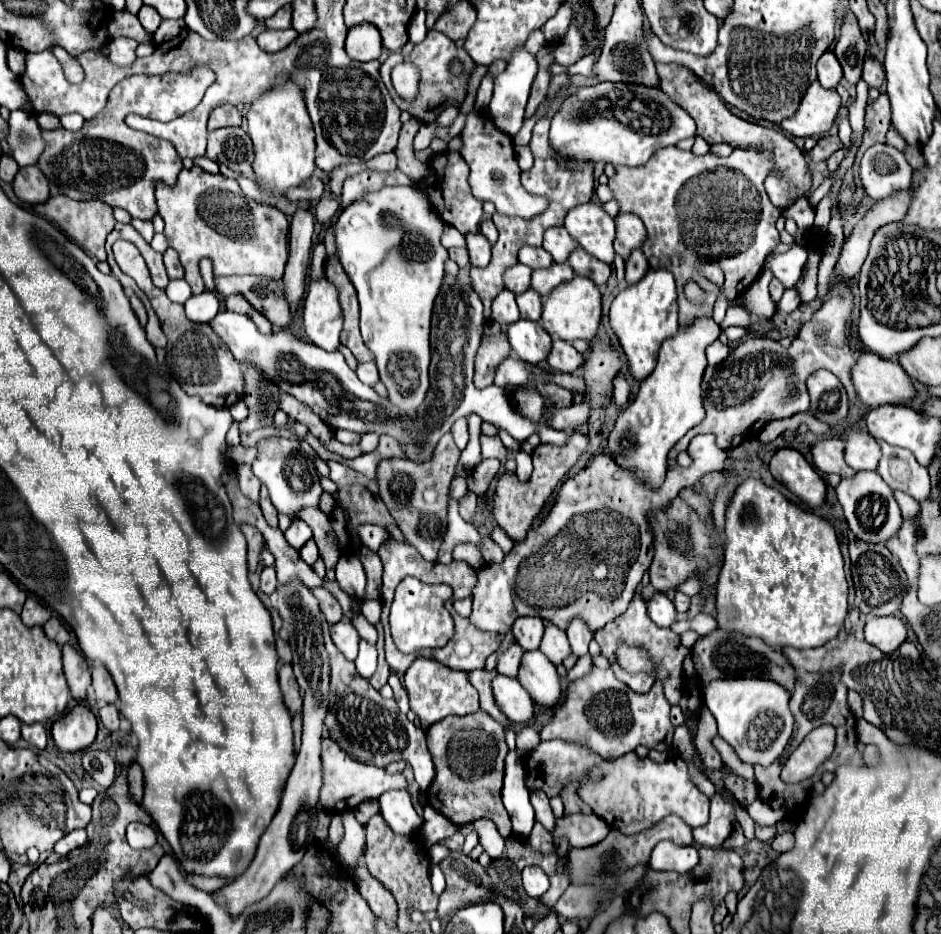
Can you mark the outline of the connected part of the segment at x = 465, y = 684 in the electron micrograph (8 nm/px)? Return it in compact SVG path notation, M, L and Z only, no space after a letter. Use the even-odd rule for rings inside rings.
M418 658L412 664L412 668L406 670L404 686L406 686L408 696L410 696L410 708L420 718L422 728L428 728L434 722L446 718L450 714L464 716L464 714L472 714L472 712L478 710L478 694L470 686L466 672L452 670L452 668L448 668L448 666L444 666L444 664L436 662L436 660Z

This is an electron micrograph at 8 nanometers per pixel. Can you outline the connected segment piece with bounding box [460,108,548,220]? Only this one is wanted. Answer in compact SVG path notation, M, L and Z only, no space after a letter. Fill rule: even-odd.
M472 108L466 116L466 126L460 134L462 148L460 154L470 166L470 188L472 194L480 200L494 202L496 210L504 216L520 216L524 220L532 220L532 216L538 216L548 208L546 196L532 196L524 190L520 184L520 168L514 156L514 144L512 138L504 132L500 132L490 118L484 118L476 108Z

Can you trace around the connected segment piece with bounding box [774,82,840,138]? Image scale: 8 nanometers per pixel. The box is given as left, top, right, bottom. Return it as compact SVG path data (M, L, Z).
M812 82L800 102L800 108L788 120L782 120L778 126L792 136L816 136L832 128L834 118L840 108L840 96L836 90L822 88L820 82Z

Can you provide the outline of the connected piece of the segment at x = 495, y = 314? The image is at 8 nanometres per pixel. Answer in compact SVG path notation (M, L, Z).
M502 290L494 302L492 302L492 320L506 326L516 320L520 320L520 312L514 300L514 294L510 290Z

